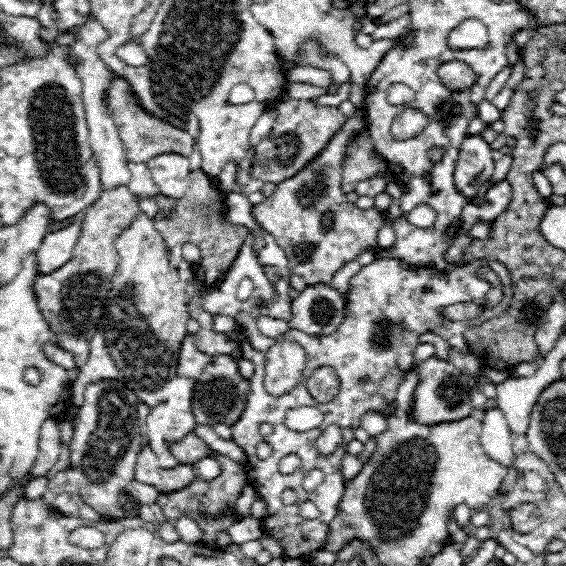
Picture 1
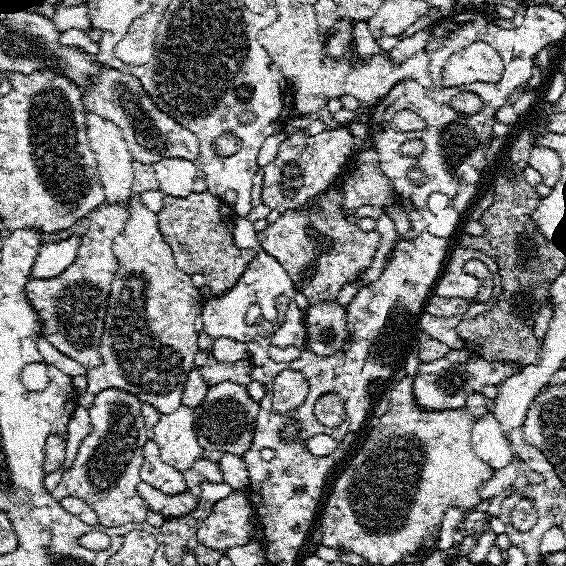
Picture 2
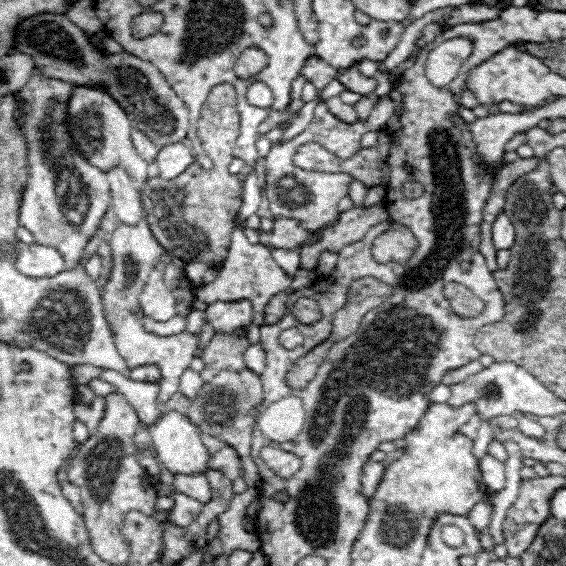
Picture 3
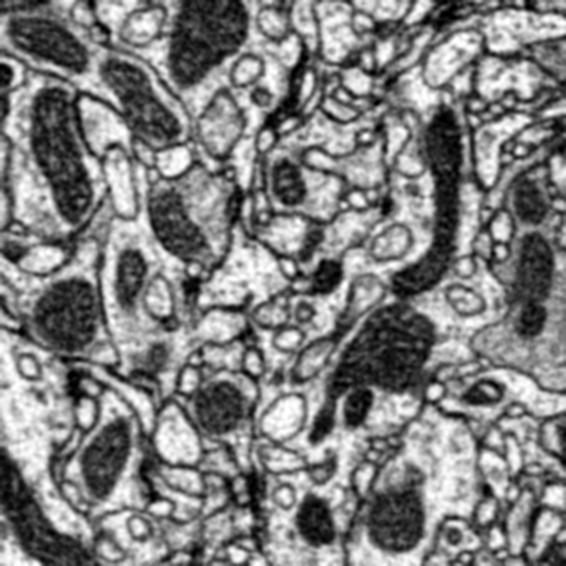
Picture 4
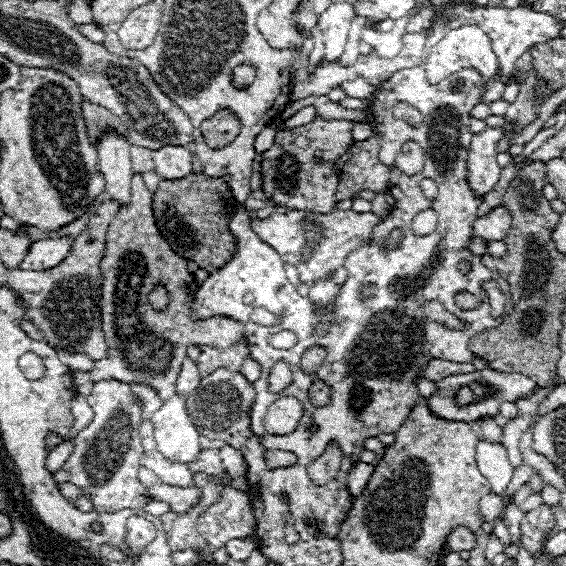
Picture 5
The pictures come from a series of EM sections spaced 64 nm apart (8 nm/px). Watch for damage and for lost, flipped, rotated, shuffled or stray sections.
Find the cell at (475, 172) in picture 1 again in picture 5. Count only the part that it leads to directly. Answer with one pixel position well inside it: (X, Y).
(484, 172)

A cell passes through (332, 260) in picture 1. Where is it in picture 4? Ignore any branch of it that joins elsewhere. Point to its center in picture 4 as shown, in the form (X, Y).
(312, 245)

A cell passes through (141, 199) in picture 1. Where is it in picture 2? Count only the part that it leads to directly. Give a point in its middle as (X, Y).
(154, 199)

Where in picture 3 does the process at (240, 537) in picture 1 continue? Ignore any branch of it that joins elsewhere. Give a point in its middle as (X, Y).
(241, 559)

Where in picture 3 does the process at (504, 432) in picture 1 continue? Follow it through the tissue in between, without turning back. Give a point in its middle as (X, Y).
(494, 474)

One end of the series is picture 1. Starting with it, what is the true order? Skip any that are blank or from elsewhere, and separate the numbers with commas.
1, 2, 5, 4, 3

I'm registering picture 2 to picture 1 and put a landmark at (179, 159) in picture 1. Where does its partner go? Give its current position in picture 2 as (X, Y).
(184, 162)

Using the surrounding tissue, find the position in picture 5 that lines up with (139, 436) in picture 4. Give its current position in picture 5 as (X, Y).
(139, 436)

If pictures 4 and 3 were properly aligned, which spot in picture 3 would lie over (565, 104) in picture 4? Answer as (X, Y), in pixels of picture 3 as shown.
(565, 104)

